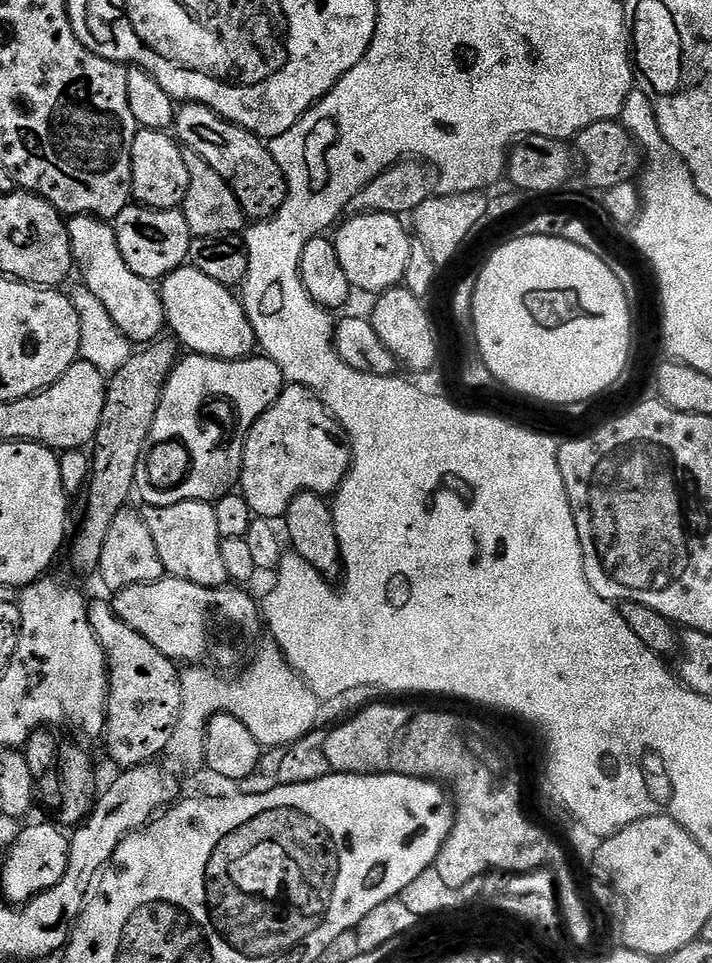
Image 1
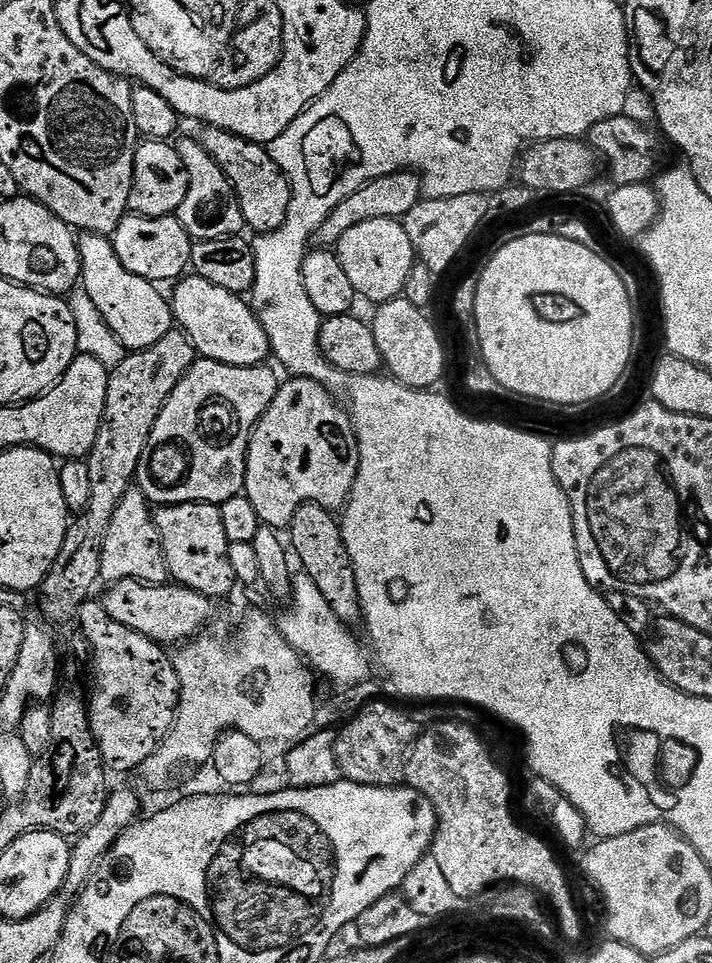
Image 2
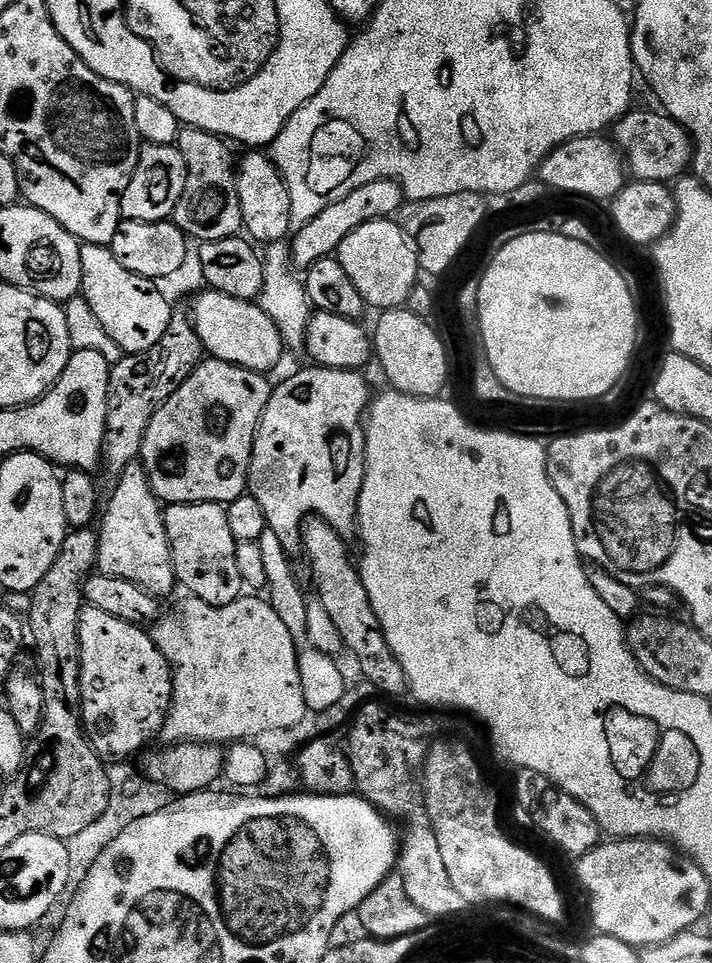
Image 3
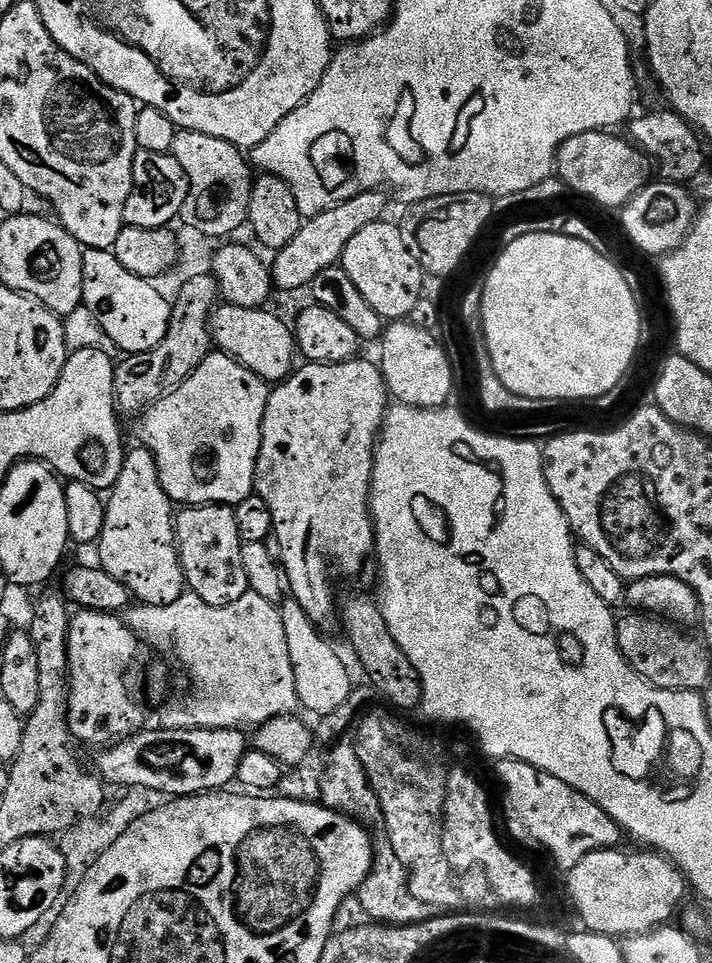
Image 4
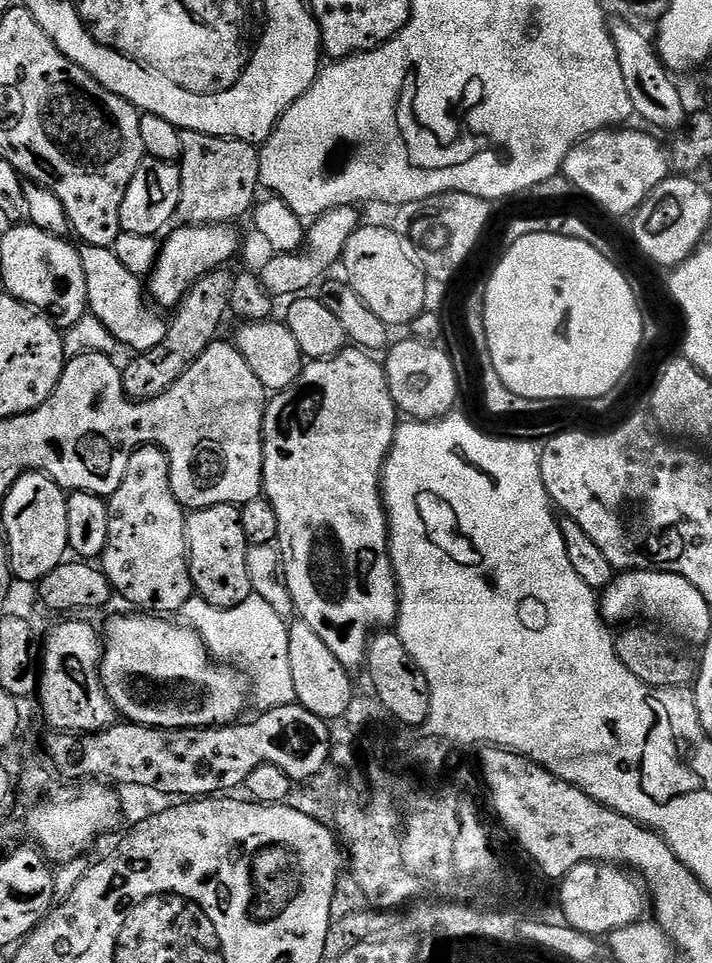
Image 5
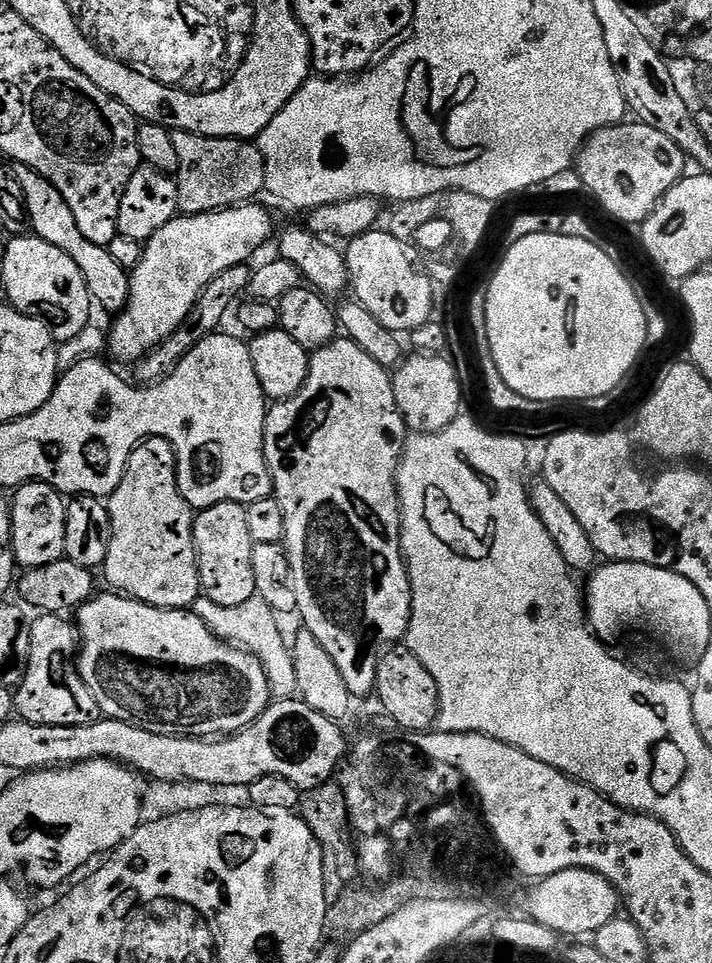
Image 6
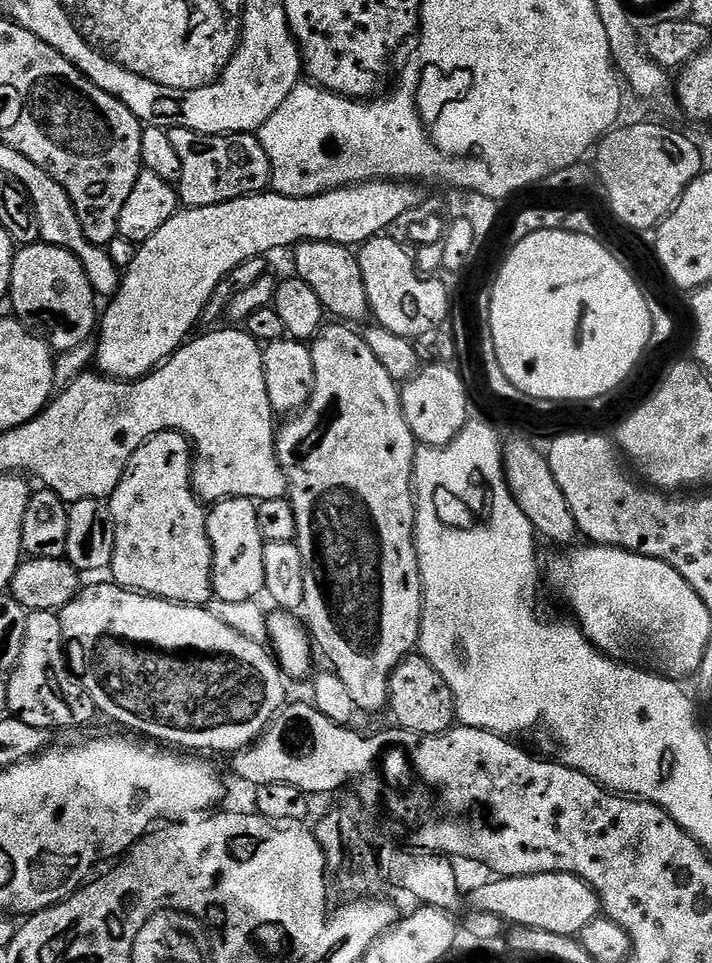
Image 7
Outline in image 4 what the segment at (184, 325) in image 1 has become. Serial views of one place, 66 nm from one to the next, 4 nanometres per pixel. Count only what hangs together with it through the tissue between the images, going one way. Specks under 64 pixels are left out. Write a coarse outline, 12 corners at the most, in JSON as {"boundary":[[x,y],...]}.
{"boundary":[[221,303],[215,347],[266,382],[298,360],[293,329],[264,308]]}

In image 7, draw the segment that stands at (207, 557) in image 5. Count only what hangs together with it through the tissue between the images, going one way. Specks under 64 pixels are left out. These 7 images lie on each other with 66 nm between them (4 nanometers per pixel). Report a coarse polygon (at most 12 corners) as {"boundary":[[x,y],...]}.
{"boundary":[[254,500],[207,509],[212,595],[264,592],[266,541]]}

